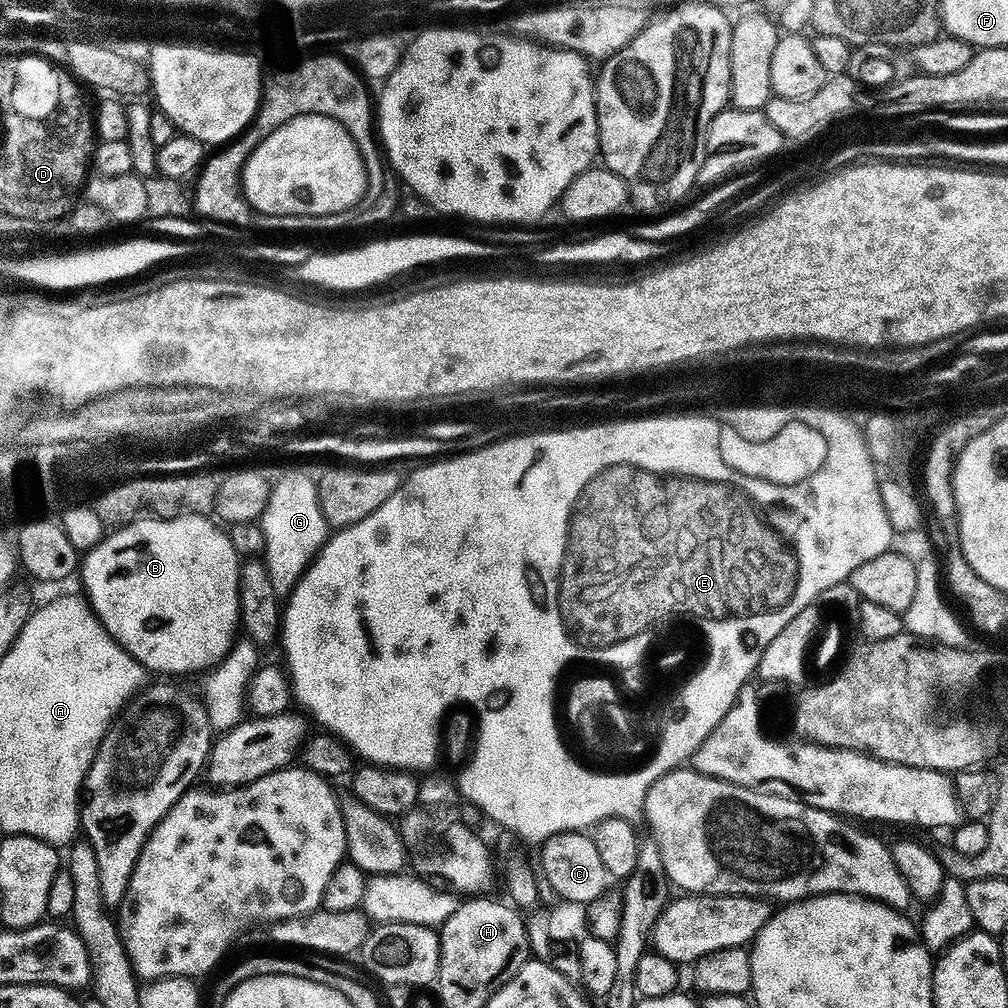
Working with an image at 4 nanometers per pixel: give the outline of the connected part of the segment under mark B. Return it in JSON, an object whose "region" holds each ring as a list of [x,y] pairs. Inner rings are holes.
{"region":[[[180,514],[172,518],[148,518],[152,520],[137,519],[136,523],[128,524],[124,528],[117,528],[111,534],[105,535],[104,540],[82,560],[82,577],[84,576],[84,588],[86,599],[92,606],[104,628],[119,642],[128,653],[139,662],[149,673],[161,672],[161,677],[176,678],[172,676],[192,676],[195,672],[208,672],[215,664],[223,665],[229,659],[234,645],[237,643],[236,632],[241,631],[240,622],[240,572],[242,558],[234,550],[234,542],[231,535],[215,519],[206,516],[189,516]]]}

